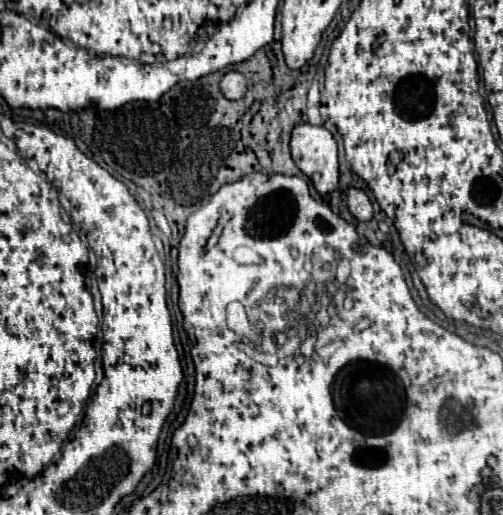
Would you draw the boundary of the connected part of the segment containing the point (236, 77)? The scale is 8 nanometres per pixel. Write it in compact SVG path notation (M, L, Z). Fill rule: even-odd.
M228 71L222 81L220 81L220 89L224 93L226 99L242 99L248 85L246 85L246 79L242 73L238 71Z

